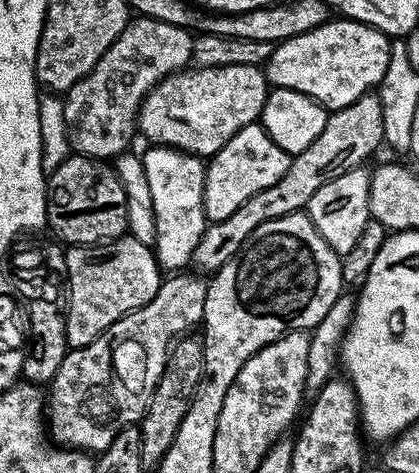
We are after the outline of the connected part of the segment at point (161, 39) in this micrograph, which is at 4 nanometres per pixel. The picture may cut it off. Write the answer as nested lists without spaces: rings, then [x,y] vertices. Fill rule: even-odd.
[[[136,16],[128,23],[128,27],[102,52],[102,60],[94,64],[94,68],[74,88],[70,88],[63,95],[64,115],[68,129],[68,145],[77,154],[84,154],[88,158],[101,160],[115,160],[117,156],[125,153],[132,142],[132,137],[138,134],[138,119],[140,106],[145,96],[171,74],[185,69],[192,60],[193,35],[185,27],[166,24],[157,18]]]

